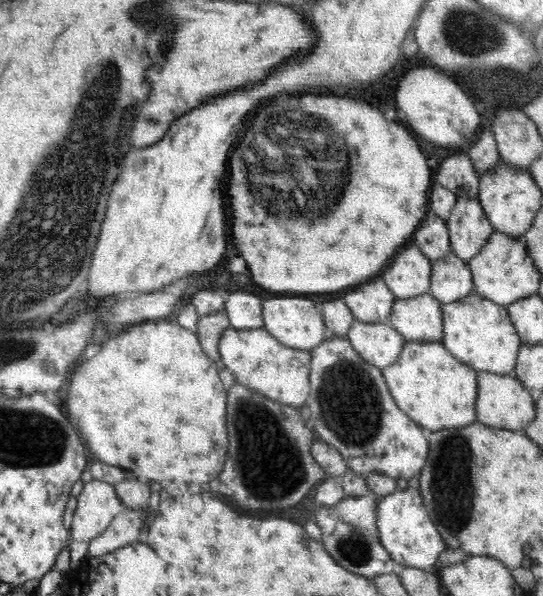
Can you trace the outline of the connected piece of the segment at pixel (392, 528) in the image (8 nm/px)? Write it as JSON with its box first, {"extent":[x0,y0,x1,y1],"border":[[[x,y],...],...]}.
{"extent":[376,488,448,571],"border":[[[414,488],[394,490],[386,496],[378,497],[376,524],[380,542],[399,569],[414,568],[431,571],[441,552],[448,548],[437,526],[428,516],[421,492]]]}

